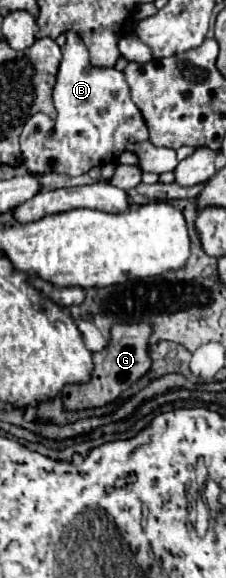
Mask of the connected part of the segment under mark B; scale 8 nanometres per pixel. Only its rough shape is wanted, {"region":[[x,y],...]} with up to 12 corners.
{"region":[[65,35],[57,117],[21,133],[31,173],[83,175],[139,157],[173,171],[175,151],[149,143],[123,73],[93,67]]}

